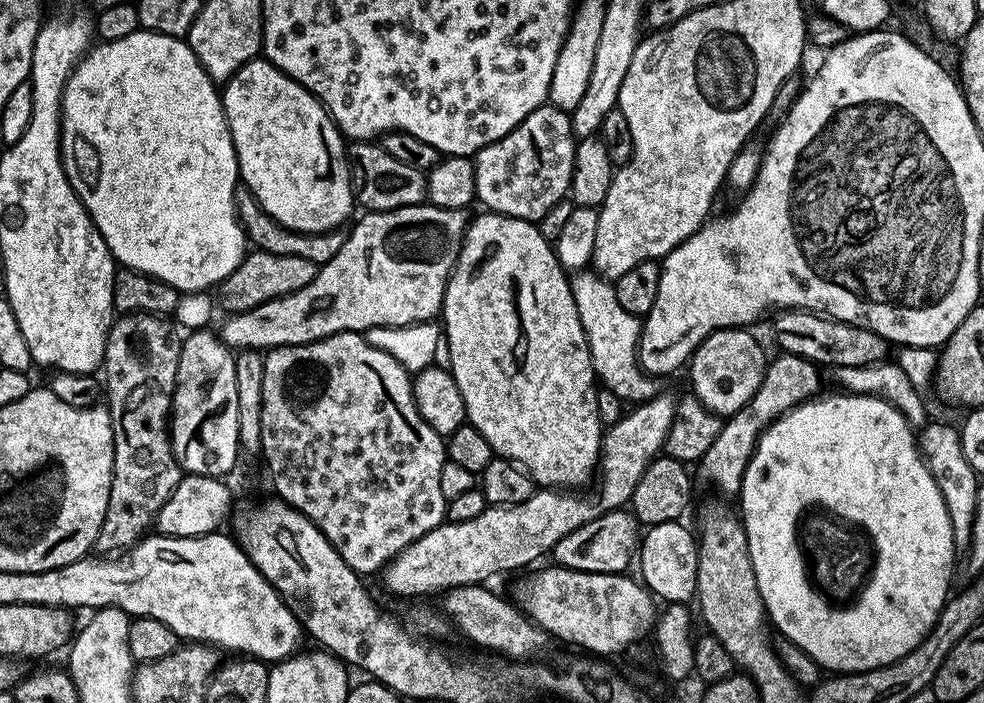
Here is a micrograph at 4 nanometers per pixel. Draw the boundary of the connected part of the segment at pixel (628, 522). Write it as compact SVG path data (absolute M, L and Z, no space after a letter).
M631 511L605 512L603 516L586 522L586 526L578 526L578 530L574 530L574 534L566 534L566 538L562 538L556 543L555 563L562 568L593 572L594 574L606 574L607 572L624 574L629 571L628 567L631 564L633 567L641 537L642 532L638 527L638 521Z

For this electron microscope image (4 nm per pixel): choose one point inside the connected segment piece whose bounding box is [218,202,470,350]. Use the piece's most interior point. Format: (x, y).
(393, 269)

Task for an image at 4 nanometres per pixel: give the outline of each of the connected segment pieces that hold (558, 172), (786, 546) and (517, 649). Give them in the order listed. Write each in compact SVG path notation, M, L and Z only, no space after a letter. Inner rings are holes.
M545 106L534 110L514 130L507 132L503 138L492 144L486 144L475 153L476 165L476 200L484 203L489 212L503 216L513 216L519 220L538 222L554 206L554 202L565 199L572 186L574 154L577 137L572 130L572 117L560 108Z
M839 394L840 396L817 395L815 398L799 404L797 408L791 408L786 415L779 416L773 424L761 434L760 439L756 442L756 449L746 466L746 474L742 478L742 486L738 493L738 512L744 521L744 529L748 535L748 553L750 562L754 566L754 578L760 591L760 597L764 603L764 611L767 619L781 633L783 639L794 642L810 658L814 658L821 666L828 670L835 670L840 674L849 672L865 672L871 668L881 668L914 650L928 636L928 633L936 627L936 620L940 612L944 609L944 601L950 595L948 583L952 580L952 559L958 555L956 539L950 526L950 514L946 510L946 502L942 498L942 490L938 490L938 482L930 474L928 464L920 454L920 445L918 443L917 433L890 406L890 402L879 400L877 396L854 396L851 394ZM808 500L824 500L824 504L832 504L836 512L844 512L844 516L852 516L852 520L860 520L863 524L868 524L872 532L876 532L876 541L880 544L880 568L876 568L876 580L872 580L872 588L864 592L864 600L852 608L852 612L828 612L816 596L812 596L812 588L804 584L804 572L800 572L800 556L796 556L796 544L792 544L792 519L796 512L800 512L800 507L808 504Z
M462 584L457 588L449 588L443 593L442 600L443 615L451 627L453 624L466 639L473 640L478 647L508 656L504 658L532 658L544 643L549 643L548 633L540 629L533 620L529 620L511 599L503 600L484 584Z

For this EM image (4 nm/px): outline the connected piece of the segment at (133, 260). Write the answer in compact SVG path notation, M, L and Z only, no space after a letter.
M141 30L126 34L126 38L118 38L118 42L100 42L97 45L97 48L95 45L91 51L81 56L64 84L60 103L60 157L66 170L66 178L83 202L84 209L98 226L117 265L153 276L155 280L174 286L181 294L215 289L243 262L246 255L246 237L234 206L240 167L236 161L234 142L228 129L228 119L218 85L209 78L206 70L202 70L202 62L198 62L194 50L190 50L187 39L178 36Z

